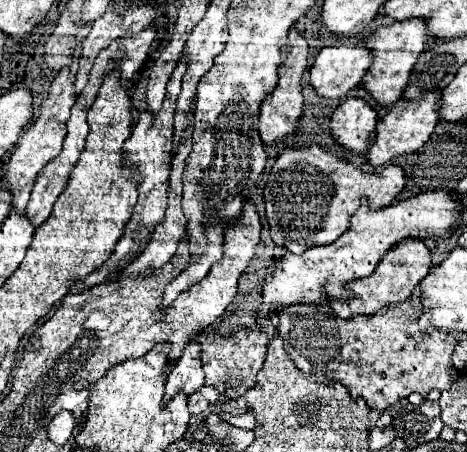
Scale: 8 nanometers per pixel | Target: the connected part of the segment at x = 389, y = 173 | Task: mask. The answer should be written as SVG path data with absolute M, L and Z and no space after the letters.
M318 146L286 148L274 162L266 186L264 206L270 226L270 238L276 246L298 242L306 248L332 244L350 226L350 216L366 200L370 208L378 210L390 206L404 188L404 170L386 166L380 174L364 174L350 162L332 156Z

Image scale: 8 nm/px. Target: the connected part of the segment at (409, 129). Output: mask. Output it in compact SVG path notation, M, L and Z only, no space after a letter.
M426 92L422 98L412 100L412 102L398 100L396 106L376 124L376 136L368 152L368 162L372 166L384 166L392 158L412 154L418 148L422 148L430 140L434 126L438 122L438 102L440 102L438 92Z

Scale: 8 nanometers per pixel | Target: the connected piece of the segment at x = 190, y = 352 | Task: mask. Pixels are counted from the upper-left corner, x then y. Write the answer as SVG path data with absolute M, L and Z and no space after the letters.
M196 336L188 342L188 346L182 352L180 362L172 368L172 372L168 374L166 380L166 388L164 388L164 398L162 404L166 406L176 394L194 394L204 386L204 372L202 372L202 364L200 364L200 346L196 342Z

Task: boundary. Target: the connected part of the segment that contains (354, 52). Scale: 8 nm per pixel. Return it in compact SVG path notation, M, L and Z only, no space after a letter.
M364 42L322 48L308 70L308 84L324 100L344 98L360 84L370 64L370 52L366 52Z

